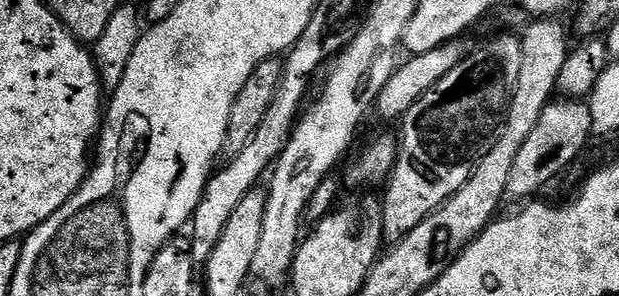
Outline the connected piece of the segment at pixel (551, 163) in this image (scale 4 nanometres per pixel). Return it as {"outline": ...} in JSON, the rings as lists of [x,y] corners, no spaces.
{"outline":[[[550,101],[544,108],[544,112],[540,112],[540,124],[536,124],[536,128],[532,128],[532,133],[528,136],[528,140],[524,140],[524,148],[520,148],[520,152],[517,154],[515,162],[512,164],[512,172],[508,176],[508,188],[506,189],[507,199],[526,198],[522,200],[530,200],[535,196],[541,195],[538,193],[540,193],[553,178],[560,177],[561,174],[581,156],[582,149],[586,146],[586,141],[588,141],[589,138],[592,138],[593,134],[594,129],[592,128],[590,107],[585,101]]]}

